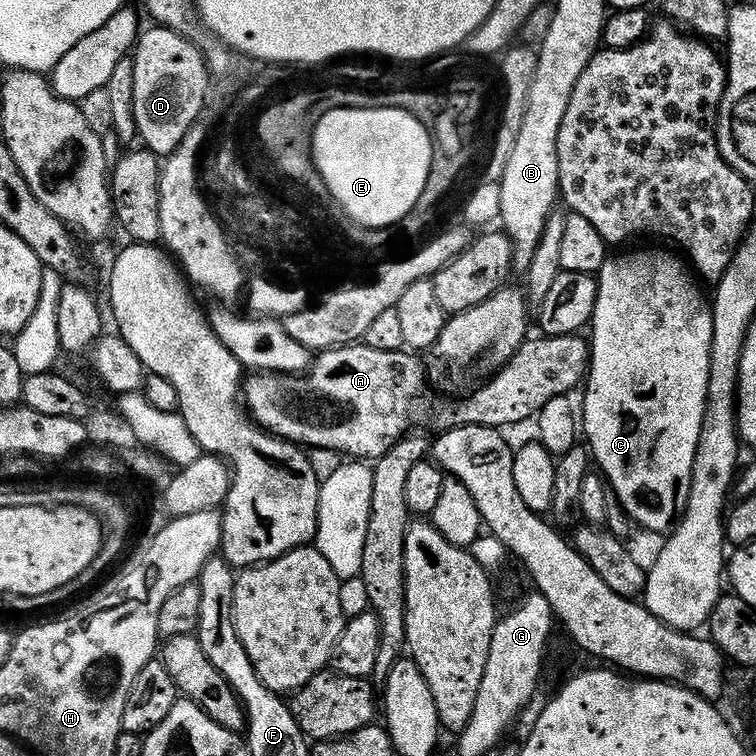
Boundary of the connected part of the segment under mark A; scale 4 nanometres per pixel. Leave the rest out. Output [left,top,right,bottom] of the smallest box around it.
[242,336,590,462]

